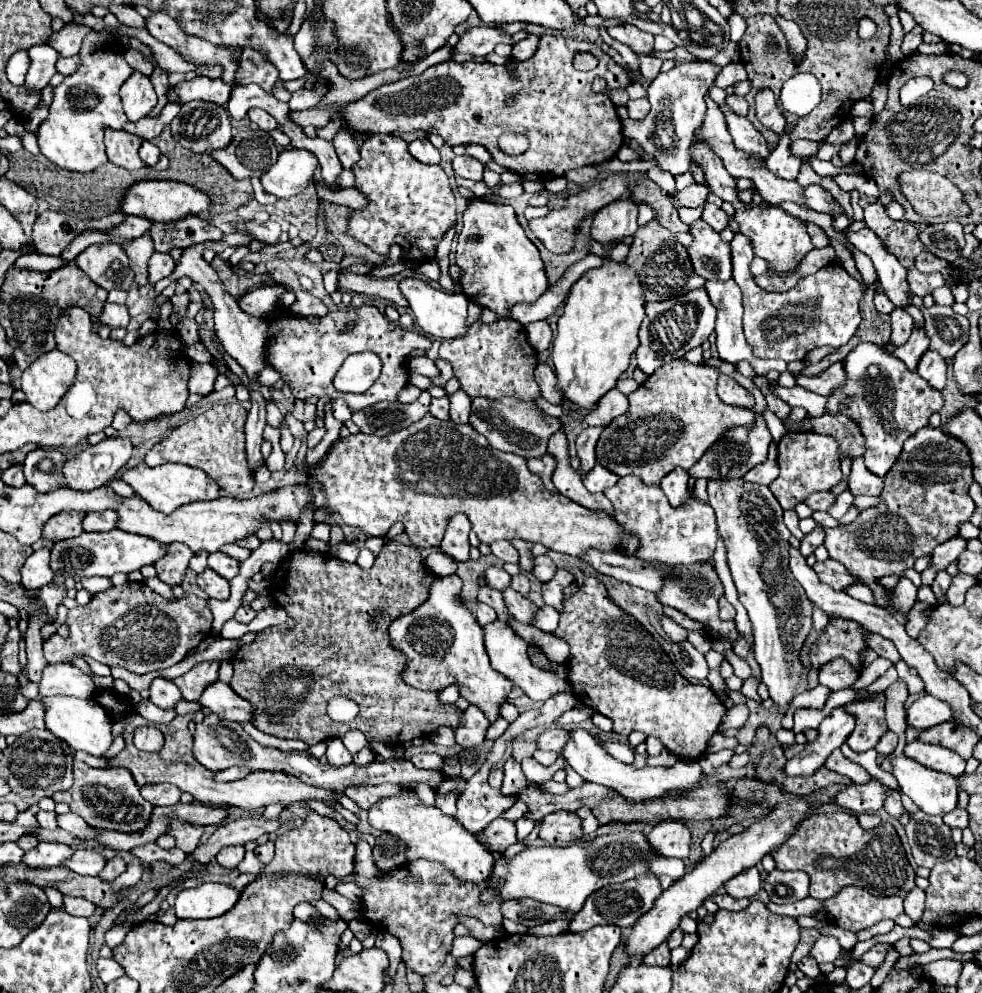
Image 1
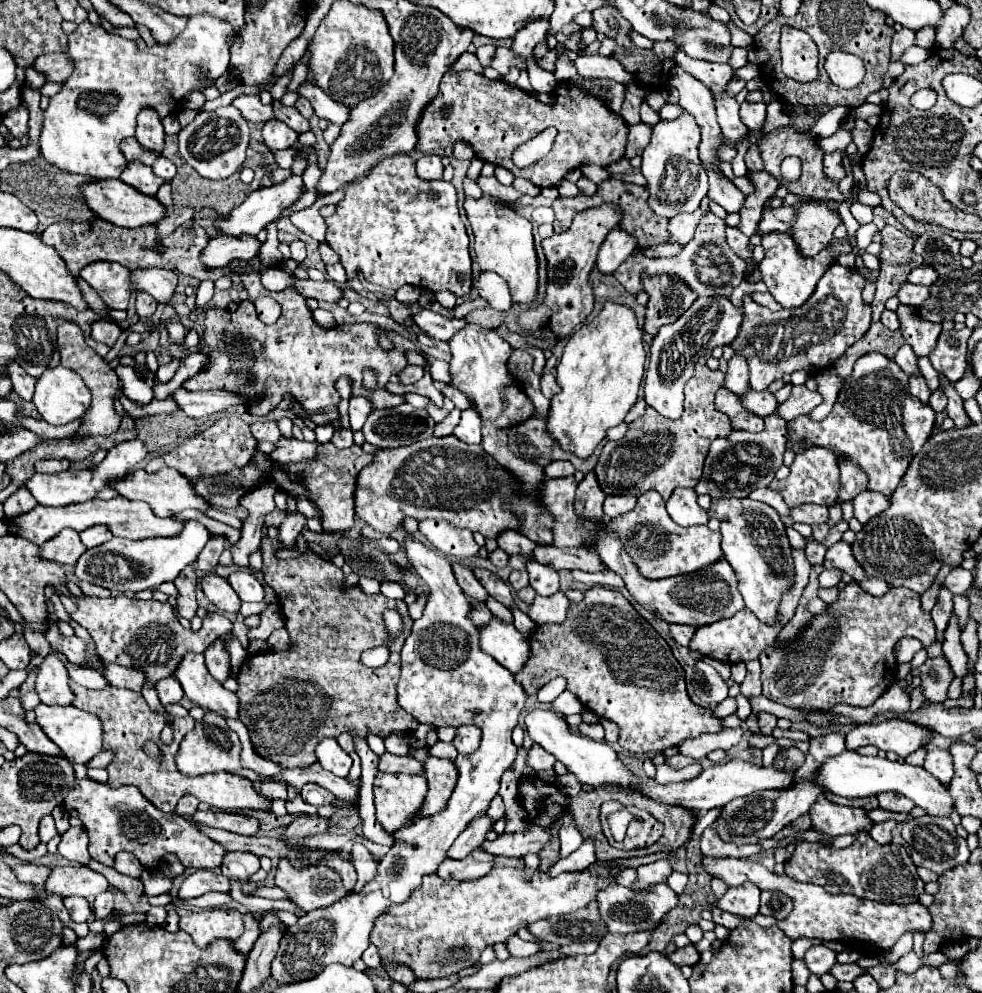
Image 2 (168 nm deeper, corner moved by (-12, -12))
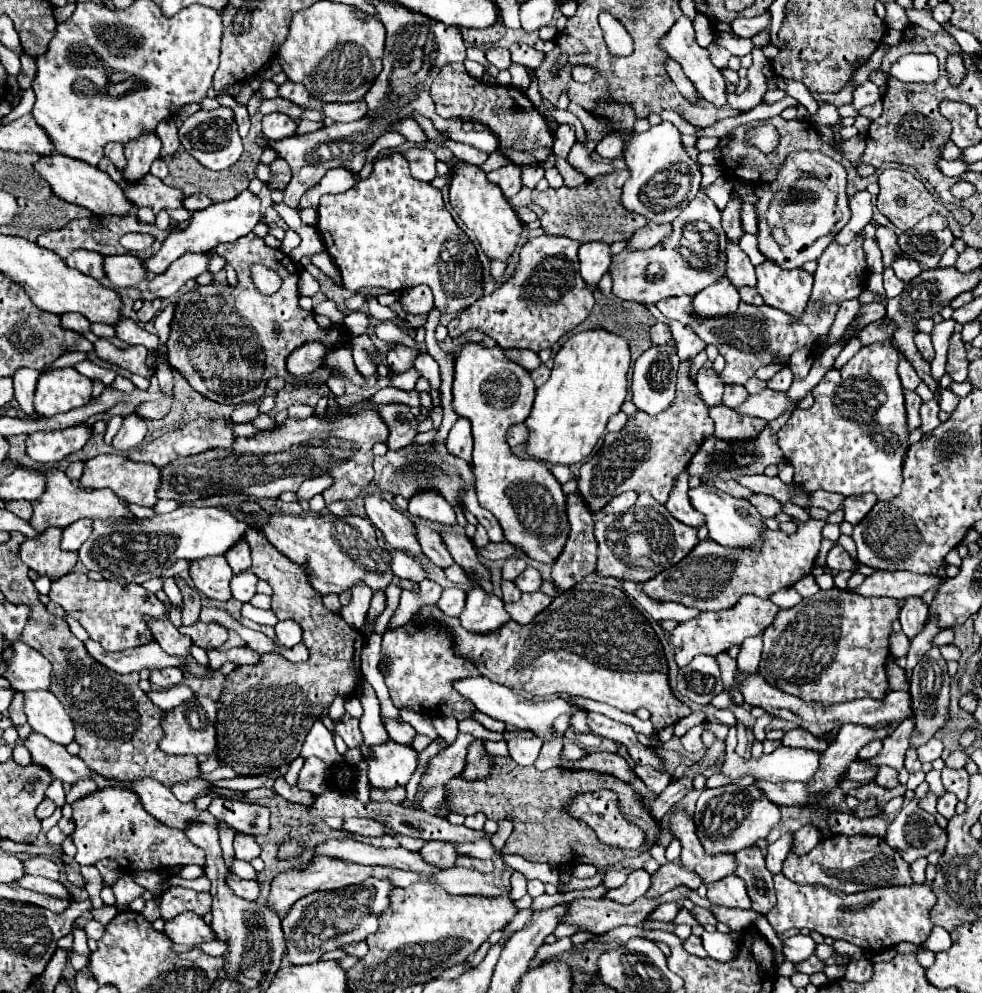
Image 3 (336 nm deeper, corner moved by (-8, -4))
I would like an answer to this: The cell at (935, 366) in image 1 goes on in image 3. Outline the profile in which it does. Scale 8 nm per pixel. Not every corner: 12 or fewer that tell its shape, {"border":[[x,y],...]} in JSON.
{"border":[[938,400],[924,402],[920,408],[924,434],[940,424]]}

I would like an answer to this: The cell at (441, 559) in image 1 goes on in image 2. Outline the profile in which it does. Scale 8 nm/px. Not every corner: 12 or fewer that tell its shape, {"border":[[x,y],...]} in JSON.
{"border":[[420,594],[408,606],[412,620],[422,614],[428,594]]}

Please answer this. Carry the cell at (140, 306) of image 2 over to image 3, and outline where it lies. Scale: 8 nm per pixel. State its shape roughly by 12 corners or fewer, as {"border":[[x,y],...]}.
{"border":[[144,300],[138,320],[148,322],[162,308],[160,300]]}

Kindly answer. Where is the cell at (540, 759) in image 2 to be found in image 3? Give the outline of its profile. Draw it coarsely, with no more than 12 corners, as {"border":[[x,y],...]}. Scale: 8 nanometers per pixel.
{"border":[[516,738],[508,742],[510,758],[520,766],[532,766],[542,740]]}

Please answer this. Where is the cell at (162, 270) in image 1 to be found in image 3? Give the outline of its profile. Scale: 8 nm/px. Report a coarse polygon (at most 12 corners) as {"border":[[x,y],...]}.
{"border":[[106,256],[104,270],[118,288],[148,282],[144,260]]}

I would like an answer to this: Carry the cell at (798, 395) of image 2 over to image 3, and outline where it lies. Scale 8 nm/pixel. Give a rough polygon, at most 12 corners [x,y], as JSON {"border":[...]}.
{"border":[[786,392],[752,394],[736,412],[774,420],[796,408]]}

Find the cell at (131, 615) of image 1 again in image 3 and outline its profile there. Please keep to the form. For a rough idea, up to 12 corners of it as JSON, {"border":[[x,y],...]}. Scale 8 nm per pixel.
{"border":[[80,572],[48,598],[108,652],[154,642],[146,620],[168,616],[142,586]]}

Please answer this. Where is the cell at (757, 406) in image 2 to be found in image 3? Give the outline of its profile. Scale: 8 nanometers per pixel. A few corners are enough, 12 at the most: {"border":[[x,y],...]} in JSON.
{"border":[[728,384],[722,402],[738,408],[746,400],[748,390],[742,384]]}

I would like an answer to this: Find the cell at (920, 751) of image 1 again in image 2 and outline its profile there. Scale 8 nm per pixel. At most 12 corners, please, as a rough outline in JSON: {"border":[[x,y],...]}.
{"border":[[928,750],[924,768],[944,786],[954,778],[952,754]]}

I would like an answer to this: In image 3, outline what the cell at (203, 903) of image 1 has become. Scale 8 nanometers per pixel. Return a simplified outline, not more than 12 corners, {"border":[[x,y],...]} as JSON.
{"border":[[192,912],[166,922],[176,944],[198,946],[216,940],[210,924]]}

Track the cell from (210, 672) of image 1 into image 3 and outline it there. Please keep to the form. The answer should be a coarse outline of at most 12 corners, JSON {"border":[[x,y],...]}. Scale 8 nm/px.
{"border":[[220,624],[180,626],[202,650],[220,650],[228,630]]}

